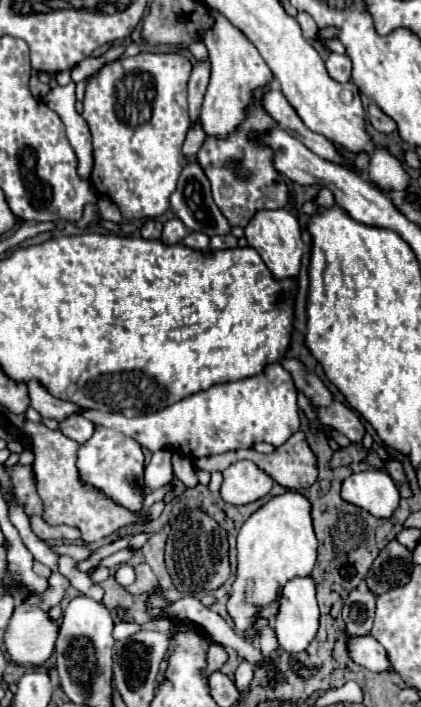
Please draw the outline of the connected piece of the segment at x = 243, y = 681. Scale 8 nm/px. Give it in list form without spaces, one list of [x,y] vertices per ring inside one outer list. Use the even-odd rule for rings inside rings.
[[[241,662],[237,668],[237,674],[235,674],[235,686],[239,690],[245,690],[249,686],[251,678],[253,678],[253,666],[249,662]]]

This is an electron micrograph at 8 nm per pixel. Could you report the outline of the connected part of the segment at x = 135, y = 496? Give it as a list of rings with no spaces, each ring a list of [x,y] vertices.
[[[95,426],[93,436],[79,446],[77,468],[87,484],[103,490],[127,510],[137,512],[143,506],[143,452],[135,438],[127,438],[121,432],[105,426]]]

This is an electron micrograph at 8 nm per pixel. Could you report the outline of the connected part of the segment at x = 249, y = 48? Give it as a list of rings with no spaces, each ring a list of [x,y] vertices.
[[[209,10],[211,14],[215,14],[215,26],[211,26],[207,34],[203,34],[203,42],[209,50],[211,60],[211,80],[201,106],[201,124],[205,134],[223,138],[243,120],[251,92],[263,84],[269,84],[273,80],[273,74],[255,50],[253,42],[249,42],[249,38],[237,26],[231,26],[231,22],[227,22],[227,18],[219,14],[219,10]]]

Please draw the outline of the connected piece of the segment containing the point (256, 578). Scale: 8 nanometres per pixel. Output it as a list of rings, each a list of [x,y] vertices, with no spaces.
[[[285,492],[281,496],[271,498],[257,512],[249,516],[237,536],[237,578],[233,586],[245,586],[243,590],[235,590],[227,600],[227,612],[235,622],[235,630],[251,640],[255,638],[255,630],[251,630],[251,618],[255,618],[255,610],[265,614],[267,620],[275,618],[279,612],[279,590],[291,578],[311,576],[317,558],[317,538],[311,526],[311,506],[303,494]]]

